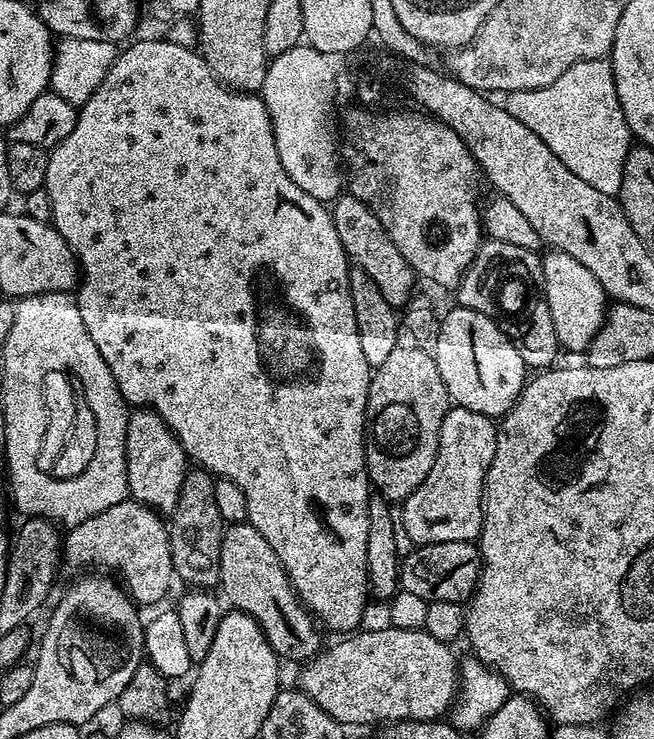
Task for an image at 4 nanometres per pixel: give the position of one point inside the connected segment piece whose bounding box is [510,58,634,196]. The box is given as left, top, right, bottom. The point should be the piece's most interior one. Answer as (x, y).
(579, 116)

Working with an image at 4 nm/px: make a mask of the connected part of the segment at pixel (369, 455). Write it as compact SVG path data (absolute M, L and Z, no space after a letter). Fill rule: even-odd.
M390 350L386 362L372 373L364 453L371 487L389 502L403 502L430 474L438 454L442 418L450 407L446 382L438 374L436 357L426 350ZM397 500L397 501L396 501Z

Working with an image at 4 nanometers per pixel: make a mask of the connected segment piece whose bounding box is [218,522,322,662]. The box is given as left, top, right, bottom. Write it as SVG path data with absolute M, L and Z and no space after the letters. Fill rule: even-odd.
M245 522L225 527L222 534L218 588L223 599L227 603L229 600L232 603L229 605L235 611L250 614L250 618L258 622L258 626L266 634L266 642L270 642L277 656L281 658L289 656L292 660L307 662L321 651L321 629L300 603L282 562L278 562L278 554L274 554L270 542L266 542L266 538L258 534L253 524Z

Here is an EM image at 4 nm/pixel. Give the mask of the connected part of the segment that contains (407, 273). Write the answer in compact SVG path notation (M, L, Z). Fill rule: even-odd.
M351 194L341 195L331 205L330 211L334 230L338 230L338 238L342 238L342 246L349 261L370 274L378 290L382 290L382 298L386 298L392 308L403 309L413 299L412 287L418 284L418 277L406 262L406 258L402 258L398 246L390 242L390 234L386 234L382 222L378 222L372 211Z

